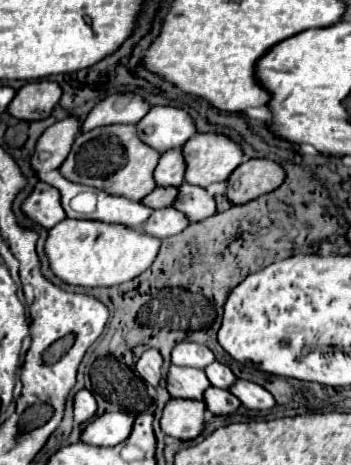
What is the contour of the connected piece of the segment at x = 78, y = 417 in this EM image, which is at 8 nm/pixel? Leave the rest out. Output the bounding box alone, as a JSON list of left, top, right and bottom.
[75,389,97,425]

